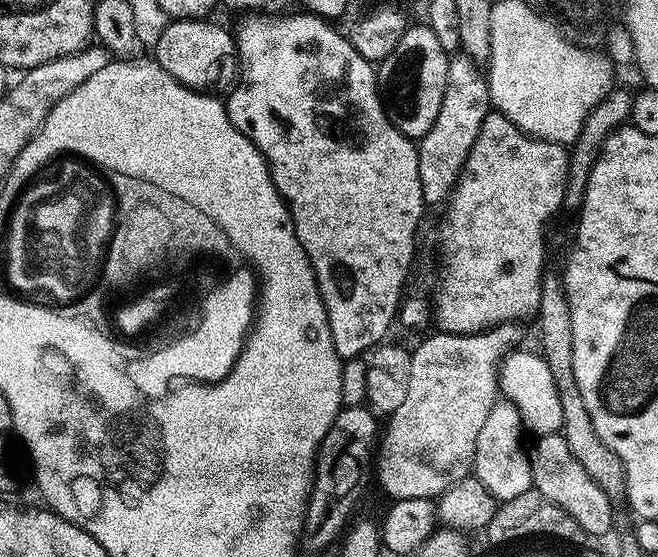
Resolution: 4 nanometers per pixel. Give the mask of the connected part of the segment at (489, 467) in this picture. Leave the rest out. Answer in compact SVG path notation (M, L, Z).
M497 399L495 406L486 414L486 423L478 433L476 453L472 463L474 474L488 490L503 502L510 498L518 498L518 494L533 491L532 462L529 449L524 449L526 429L515 405L508 399Z

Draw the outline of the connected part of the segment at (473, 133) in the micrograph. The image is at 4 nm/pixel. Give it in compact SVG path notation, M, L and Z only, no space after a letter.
M467 54L453 55L448 62L448 81L446 94L442 94L442 110L438 110L434 126L426 130L416 150L418 178L422 182L424 199L429 205L441 205L451 195L468 160L468 154L482 130L482 122L488 117L491 108L488 78L481 65Z

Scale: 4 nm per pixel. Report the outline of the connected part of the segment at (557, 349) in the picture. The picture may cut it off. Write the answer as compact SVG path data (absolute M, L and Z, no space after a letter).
M552 270L545 271L540 281L540 348L539 355L544 357L546 366L550 366L550 375L554 377L554 386L558 390L558 398L562 405L562 426L560 432L566 438L566 446L570 446L570 454L578 458L578 463L586 466L586 474L602 486L602 494L606 494L613 502L625 499L628 483L624 473L624 463L598 438L594 430L594 422L590 418L590 410L586 410L586 402L582 399L582 390L578 390L578 378L574 378L574 330L570 326L570 308L564 293L559 275Z

